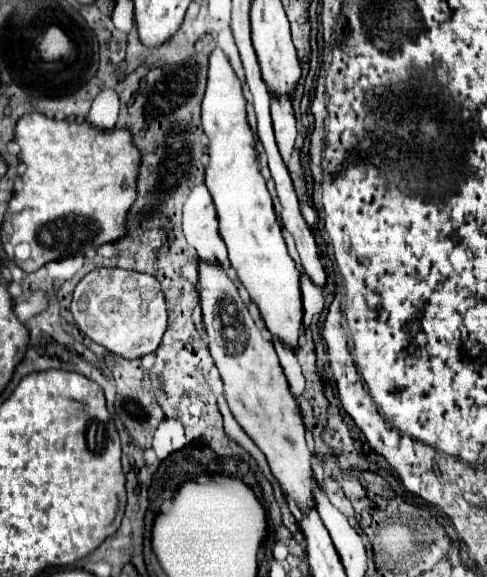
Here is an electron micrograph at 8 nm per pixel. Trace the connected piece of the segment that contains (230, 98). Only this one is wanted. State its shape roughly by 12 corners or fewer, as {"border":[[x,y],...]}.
{"border":[[209,58],[205,184],[229,264],[267,330],[295,350],[287,252],[241,82]]}

